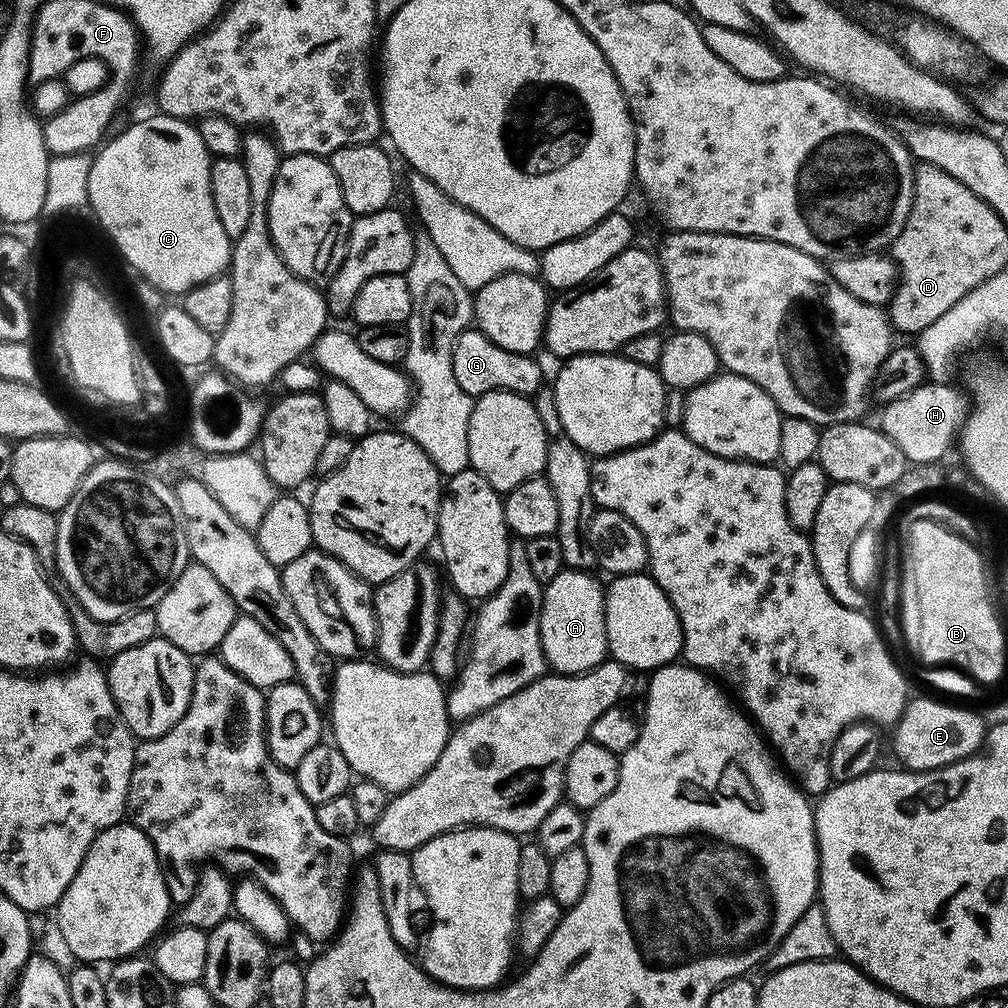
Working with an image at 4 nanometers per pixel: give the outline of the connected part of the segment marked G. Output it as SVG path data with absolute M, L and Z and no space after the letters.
M479 330L463 332L454 342L454 378L458 386L474 398L488 392L513 392L519 396L535 397L545 387L544 368L535 355L523 356L510 350L502 350L486 334Z

